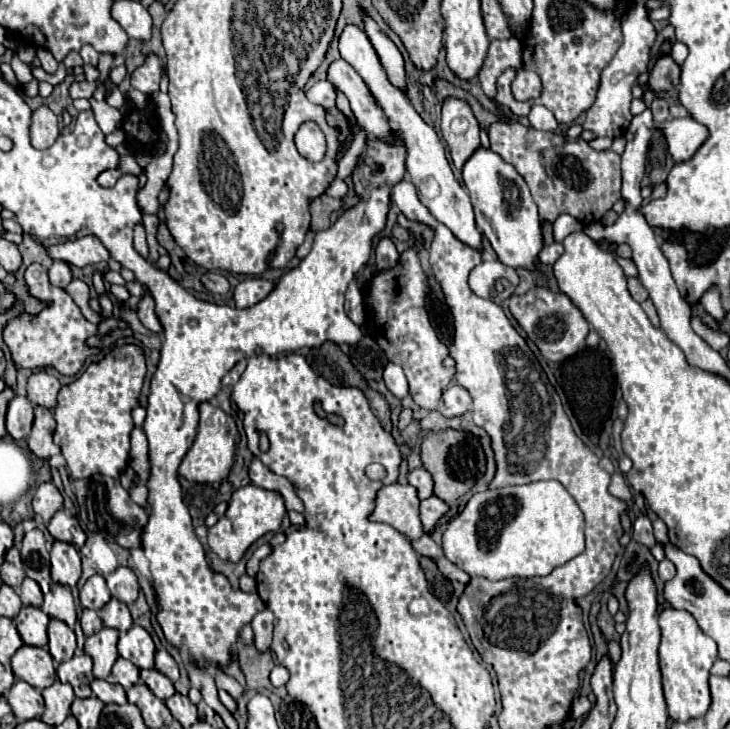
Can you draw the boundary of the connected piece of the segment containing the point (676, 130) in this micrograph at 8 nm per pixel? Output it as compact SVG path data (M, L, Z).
M694 117L670 119L658 127L664 131L666 143L670 147L670 155L676 163L684 163L692 159L694 153L710 135L708 129L702 123L698 123Z

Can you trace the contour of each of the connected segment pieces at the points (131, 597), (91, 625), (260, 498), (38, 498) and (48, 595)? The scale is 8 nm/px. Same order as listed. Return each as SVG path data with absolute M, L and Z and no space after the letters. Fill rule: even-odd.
M118 567L114 573L106 575L106 583L114 599L126 605L136 601L140 587L138 587L138 577L130 567Z
M84 609L84 611L82 611L80 623L82 623L82 631L84 631L86 637L90 637L92 633L98 633L98 631L104 627L102 621L100 621L100 617L98 617L98 613L92 611L92 609Z
M256 485L240 487L238 491L234 491L234 495L232 495L232 499L228 503L226 513L218 519L218 523L214 527L208 529L208 547L220 559L236 563L236 561L242 559L246 549L256 539L260 539L266 533L274 533L274 531L280 529L284 513L286 513L286 507L284 507L284 501L282 501L282 497L278 493L260 489Z
M42 483L42 485L38 485L36 495L32 499L32 507L34 507L34 513L44 519L44 525L48 525L48 521L52 519L52 515L58 509L62 509L62 495L54 487L54 483Z
M50 583L48 591L44 593L42 611L44 611L48 617L52 617L52 619L64 621L68 627L74 627L74 623L76 623L74 597L72 597L70 589L64 587L64 585Z

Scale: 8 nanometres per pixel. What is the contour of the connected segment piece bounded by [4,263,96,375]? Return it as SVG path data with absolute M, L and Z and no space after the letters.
M32 263L26 269L24 275L30 293L36 295L38 299L50 303L50 307L46 311L42 311L38 317L30 317L30 315L22 315L18 319L12 319L6 329L4 329L4 343L8 345L10 353L12 353L12 361L16 367L28 367L28 369L36 369L36 367L56 367L60 373L64 375L76 375L86 357L90 357L92 353L96 353L96 349L90 349L84 345L86 337L96 333L96 325L86 321L80 307L72 301L72 297L60 289L54 287L48 279L48 271L40 265L40 263Z

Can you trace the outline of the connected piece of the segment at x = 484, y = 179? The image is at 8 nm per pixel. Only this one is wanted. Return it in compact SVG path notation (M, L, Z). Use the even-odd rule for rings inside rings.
M480 147L462 169L464 185L472 197L476 225L490 241L498 259L508 267L522 267L526 271L536 271L538 255L544 247L542 225L538 217L538 207L528 191L526 181L516 173L516 169L502 161L502 157L490 149Z

